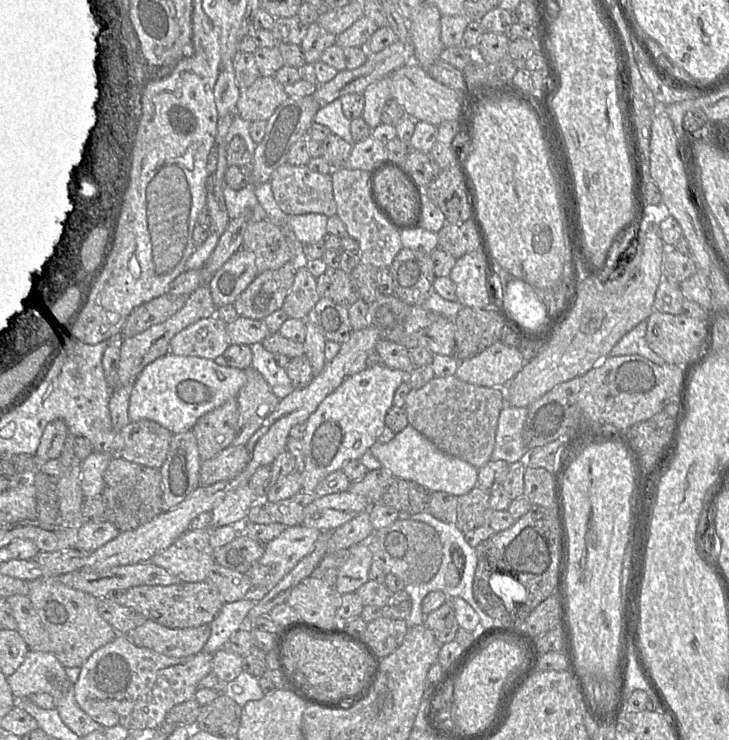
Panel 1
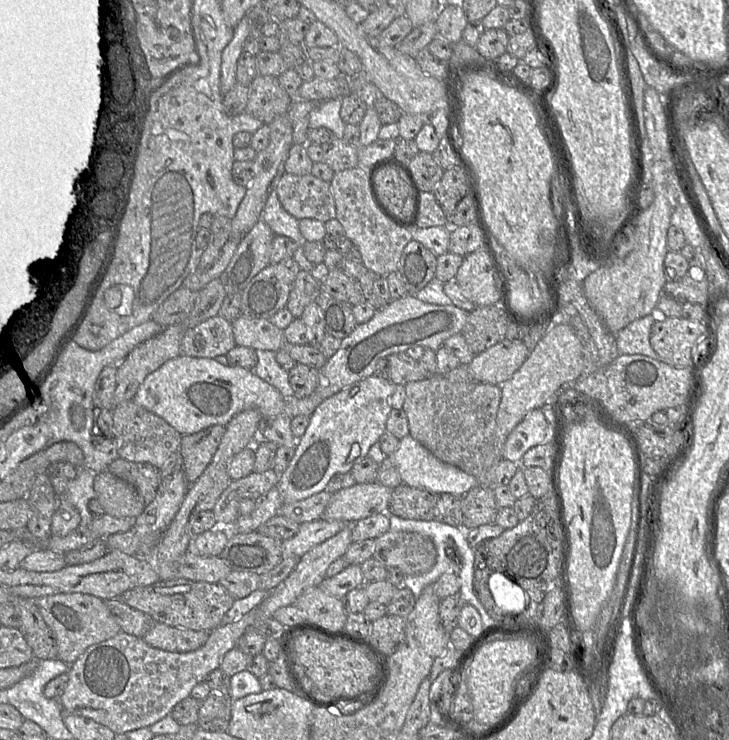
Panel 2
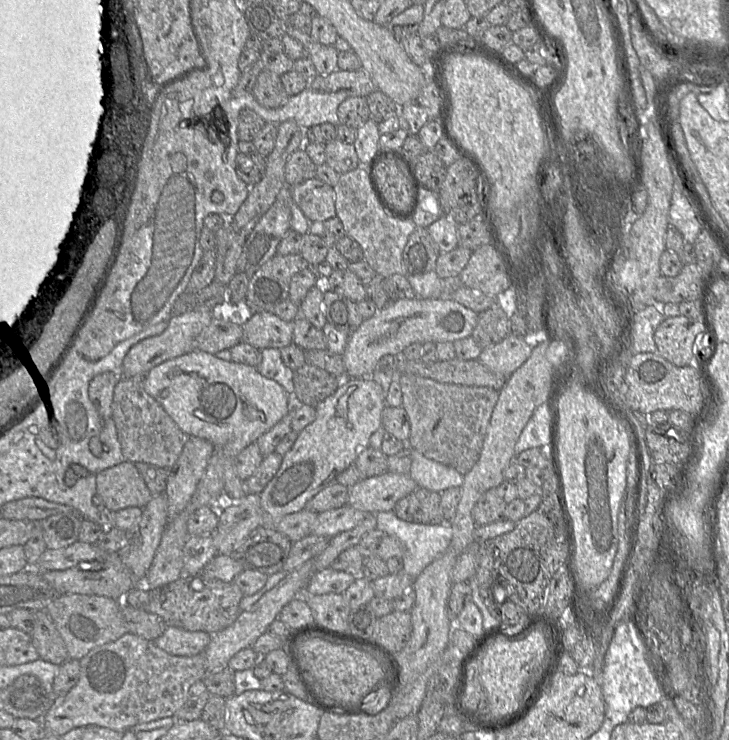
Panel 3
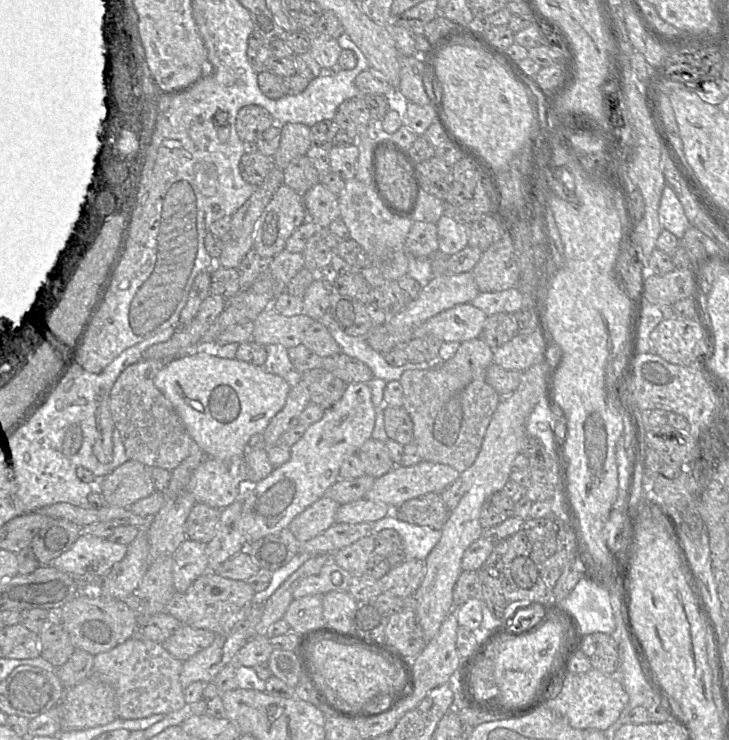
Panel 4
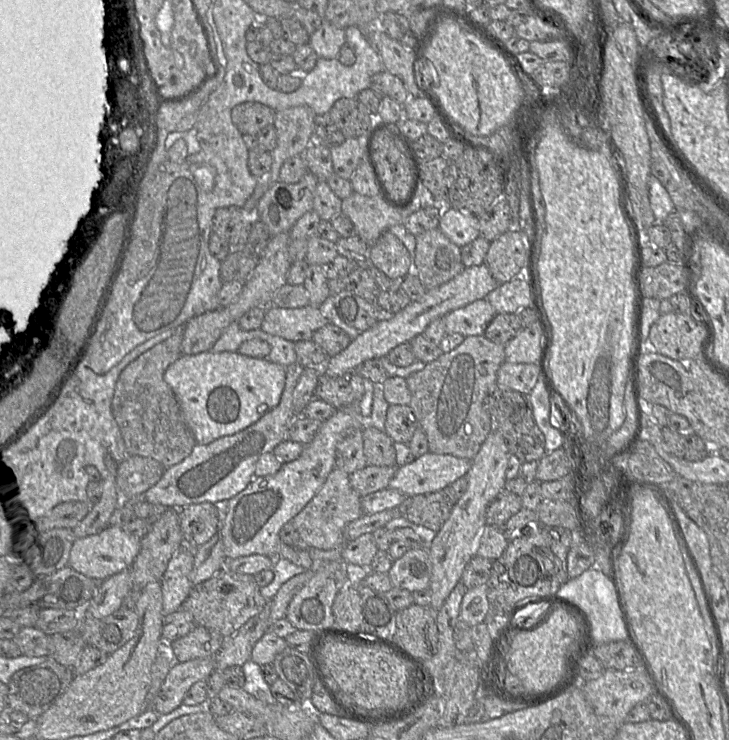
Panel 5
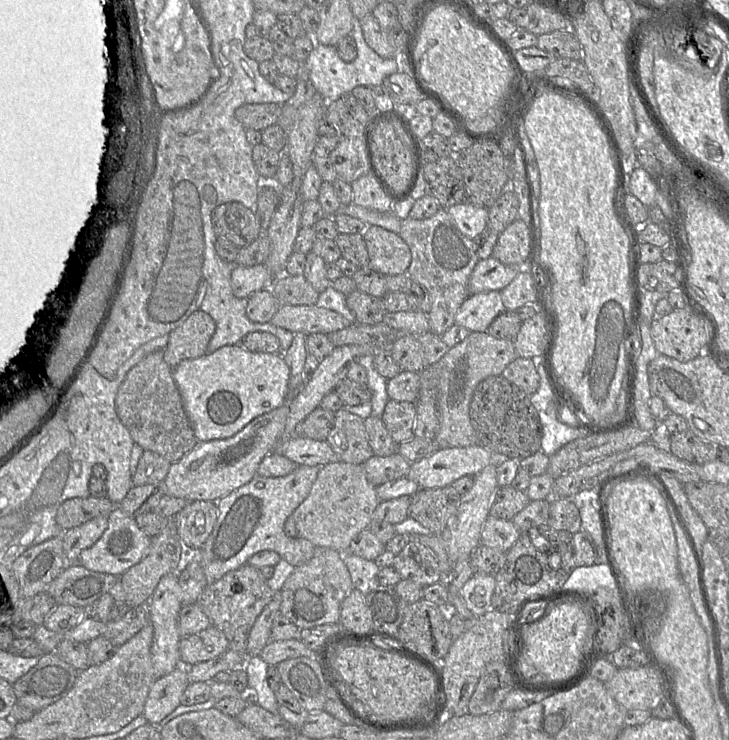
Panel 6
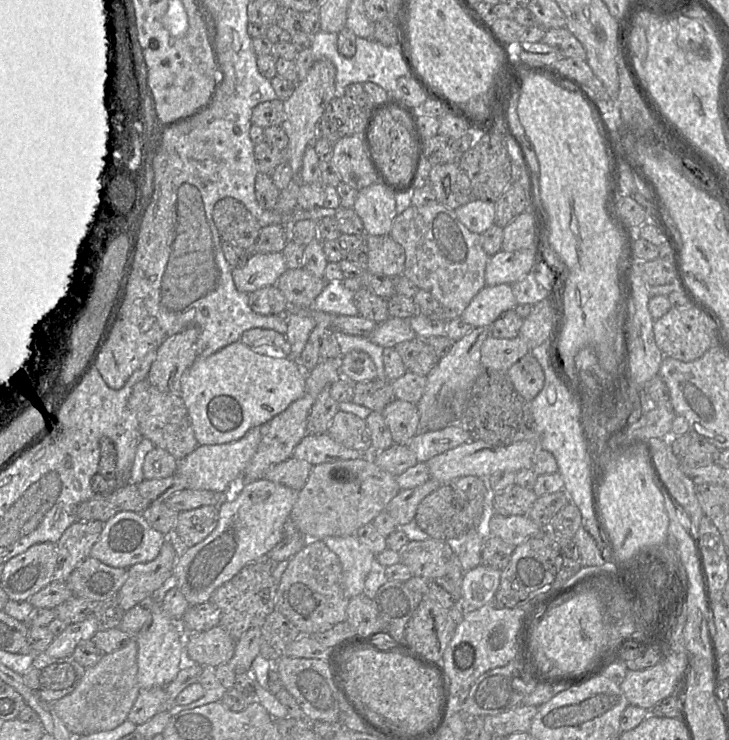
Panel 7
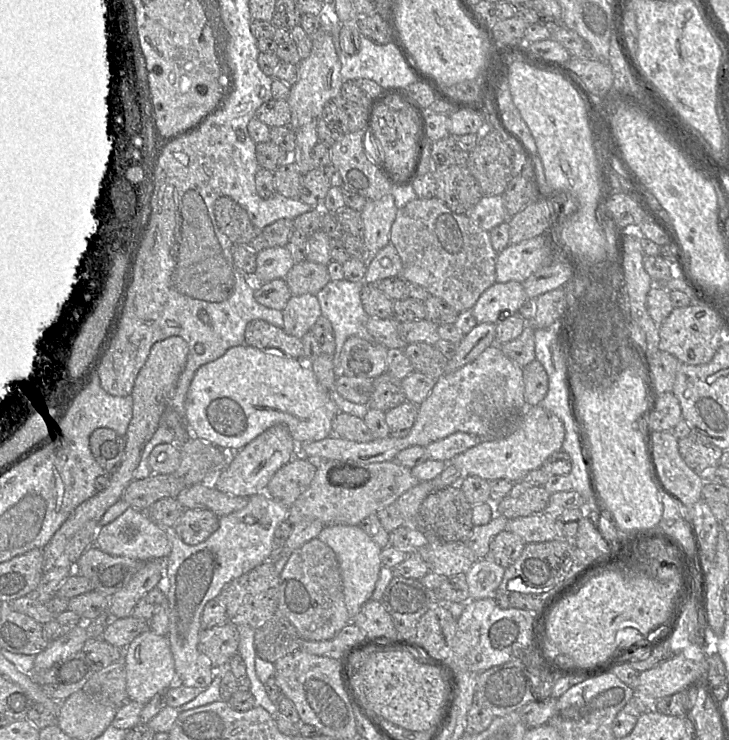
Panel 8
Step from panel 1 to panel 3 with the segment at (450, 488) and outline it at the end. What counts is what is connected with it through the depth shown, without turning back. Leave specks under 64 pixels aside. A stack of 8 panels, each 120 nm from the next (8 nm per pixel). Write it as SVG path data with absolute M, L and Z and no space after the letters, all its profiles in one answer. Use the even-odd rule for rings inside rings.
M410 449L409 476L418 487L442 492L451 487L461 487L463 475L454 468L428 459L415 449Z

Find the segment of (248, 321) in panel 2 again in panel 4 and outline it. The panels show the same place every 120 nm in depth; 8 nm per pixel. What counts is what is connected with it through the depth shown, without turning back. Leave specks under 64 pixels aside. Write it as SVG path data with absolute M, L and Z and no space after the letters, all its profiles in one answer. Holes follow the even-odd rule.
M270 306L253 322L252 341L261 345L280 344L288 349L302 344L304 332L314 320L304 313L285 316Z

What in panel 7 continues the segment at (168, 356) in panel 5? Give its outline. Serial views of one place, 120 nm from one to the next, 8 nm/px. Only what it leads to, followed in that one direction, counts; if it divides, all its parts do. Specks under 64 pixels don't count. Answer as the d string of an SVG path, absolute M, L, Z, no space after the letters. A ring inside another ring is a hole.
M144 379L133 387L128 407L136 418L142 437L151 440L155 447L168 451L177 460L189 455L199 445L190 416L179 393L159 391Z

